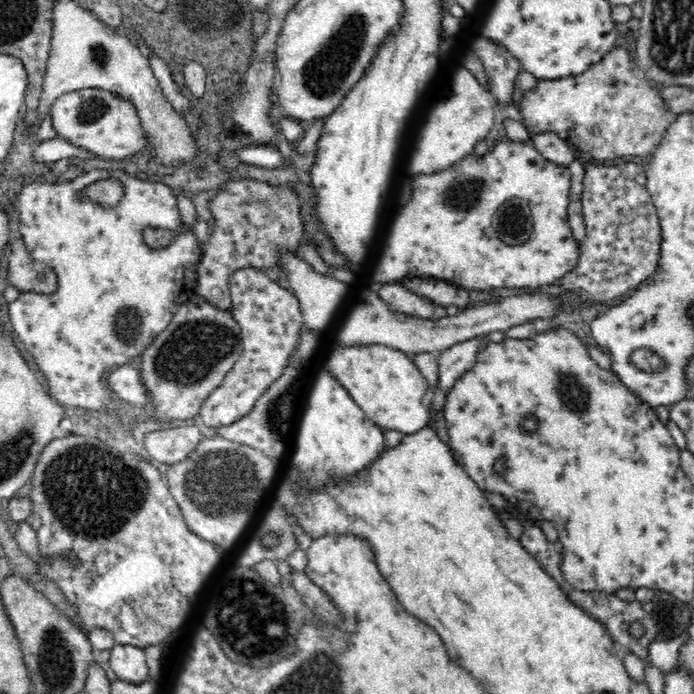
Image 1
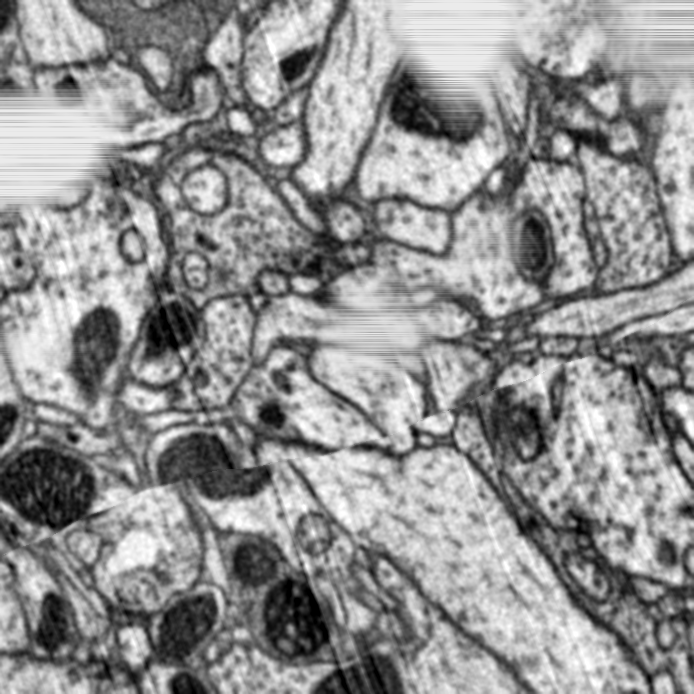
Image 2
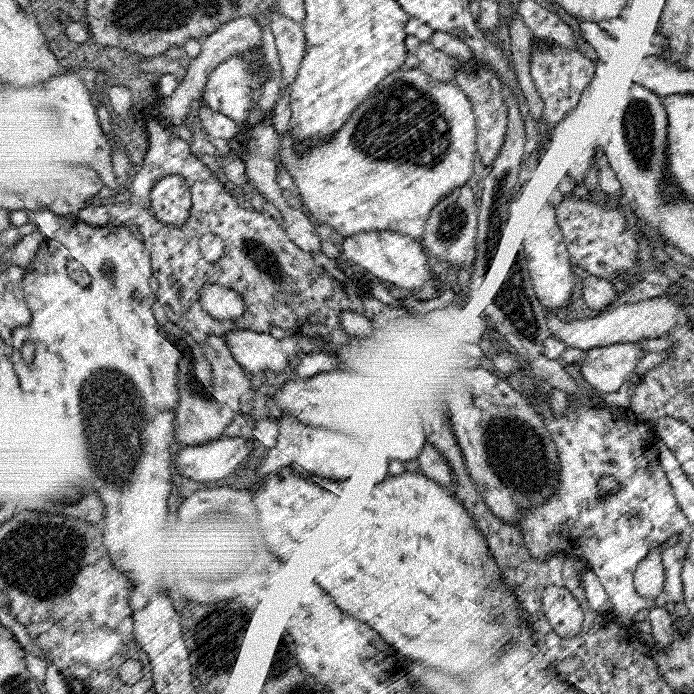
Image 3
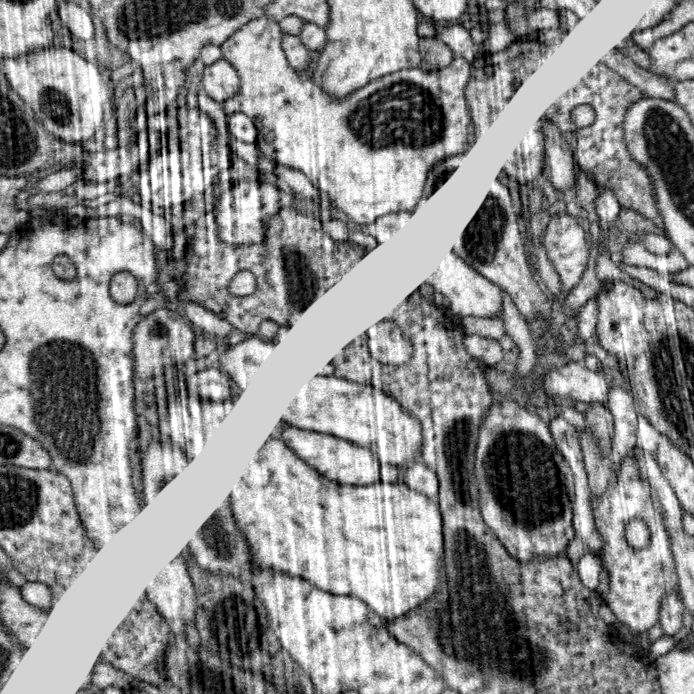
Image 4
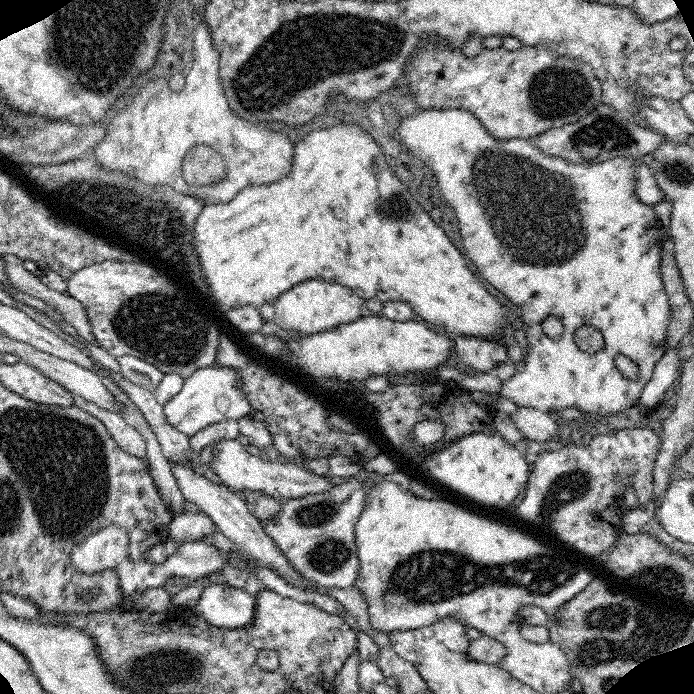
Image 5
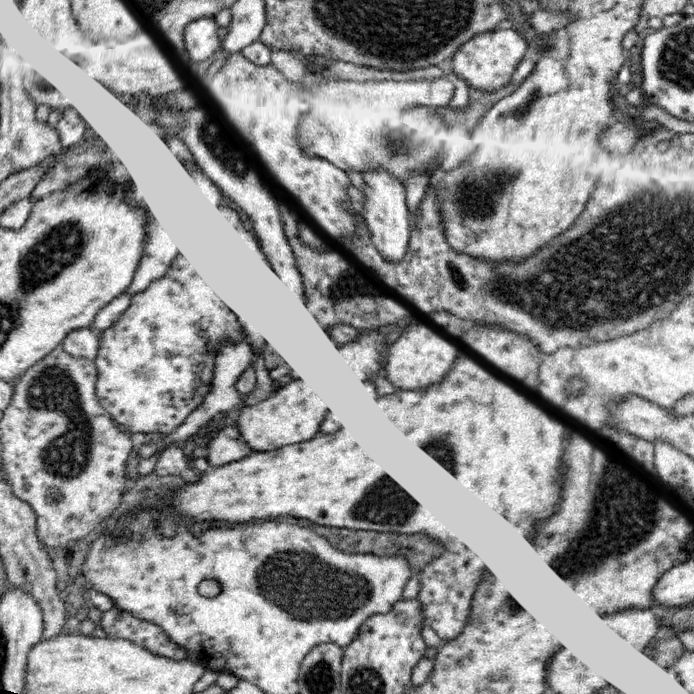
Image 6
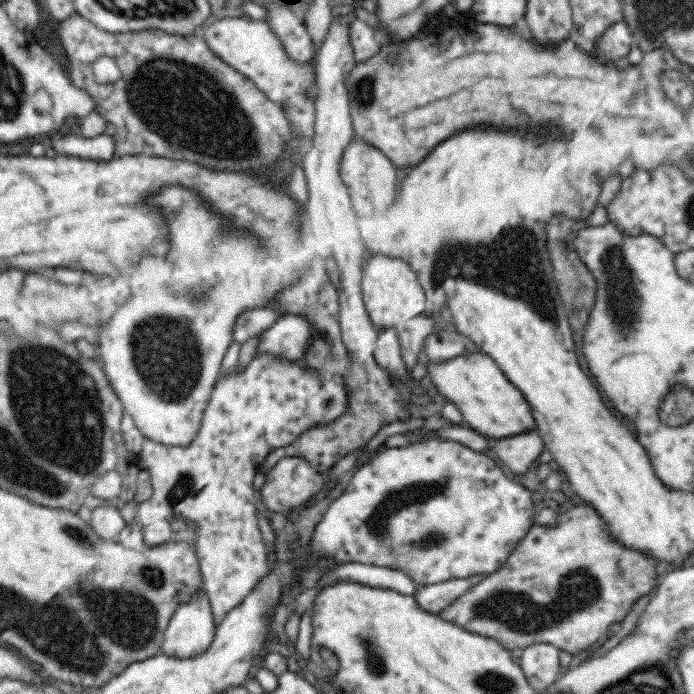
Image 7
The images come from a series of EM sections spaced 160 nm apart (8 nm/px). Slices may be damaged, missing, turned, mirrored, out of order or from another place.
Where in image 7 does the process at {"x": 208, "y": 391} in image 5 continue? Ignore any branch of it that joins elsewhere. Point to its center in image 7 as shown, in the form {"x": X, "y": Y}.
{"x": 292, "y": 337}

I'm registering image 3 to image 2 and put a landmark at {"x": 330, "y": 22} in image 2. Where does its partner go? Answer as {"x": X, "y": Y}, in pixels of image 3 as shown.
{"x": 303, "y": 45}

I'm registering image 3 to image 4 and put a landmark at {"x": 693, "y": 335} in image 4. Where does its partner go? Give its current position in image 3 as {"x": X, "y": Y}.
{"x": 682, "y": 330}

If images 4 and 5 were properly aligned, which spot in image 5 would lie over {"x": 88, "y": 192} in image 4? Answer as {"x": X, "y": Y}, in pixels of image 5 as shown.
{"x": 617, "y": 435}

